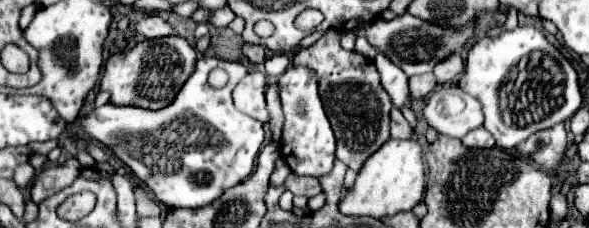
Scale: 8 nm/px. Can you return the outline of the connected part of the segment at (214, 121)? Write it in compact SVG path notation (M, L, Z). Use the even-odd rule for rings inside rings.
M201 57L195 65L193 75L185 81L185 85L177 93L173 105L169 105L167 109L149 111L149 109L133 109L133 107L115 107L115 105L107 103L107 105L95 109L93 113L89 113L81 125L87 135L91 135L93 139L107 145L123 163L127 163L131 167L131 171L169 209L205 207L205 205L213 203L215 199L219 199L223 195L223 191L239 185L241 181L245 181L251 175L251 171L255 167L257 153L263 147L263 135L265 135L263 125L257 119L241 113L235 107L233 97L231 97L235 85L247 73L249 73L249 69L241 61L221 61L217 57ZM217 67L225 69L229 75L227 85L221 89L213 89L207 83L209 73Z

